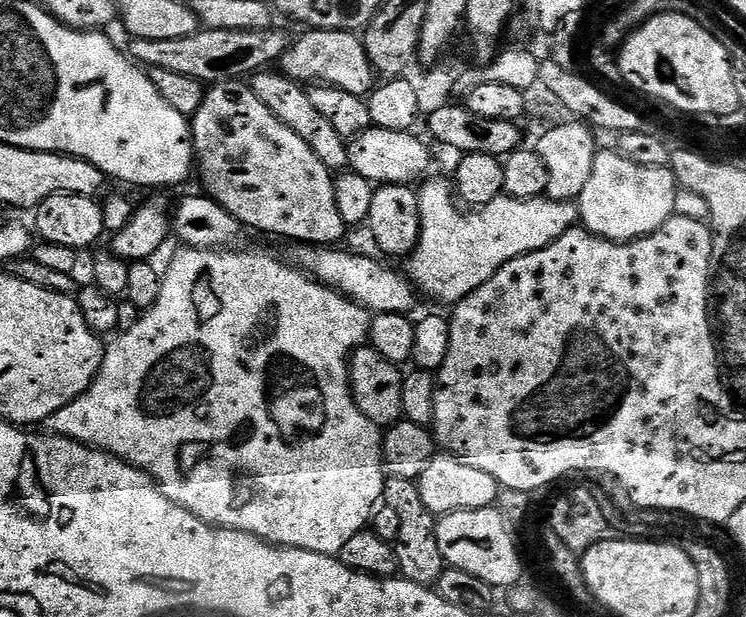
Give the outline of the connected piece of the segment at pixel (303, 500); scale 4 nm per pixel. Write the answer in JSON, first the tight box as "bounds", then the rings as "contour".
{"bounds":[50,246,386,556],"contour":[[[187,246],[177,247],[177,252],[173,254],[172,261],[168,264],[168,269],[164,268],[162,272],[163,284],[162,294],[158,294],[158,302],[147,309],[141,315],[140,321],[132,330],[120,332],[113,344],[107,345],[104,353],[104,361],[100,367],[100,373],[96,375],[96,381],[79,396],[74,402],[62,406],[52,415],[50,421],[51,431],[58,436],[66,436],[69,440],[77,440],[80,444],[86,444],[89,448],[94,448],[102,452],[109,452],[111,456],[117,456],[120,460],[125,460],[128,464],[133,464],[140,471],[148,473],[153,481],[165,492],[171,494],[185,508],[189,508],[199,520],[204,520],[207,524],[215,524],[217,528],[233,528],[239,532],[245,532],[251,536],[256,536],[259,540],[267,540],[270,544],[281,544],[284,548],[301,548],[310,550],[318,554],[327,556],[336,556],[354,534],[365,531],[369,527],[370,521],[381,503],[384,494],[384,481],[386,479],[386,465],[384,462],[384,442],[382,439],[382,430],[362,410],[357,406],[356,400],[352,397],[352,381],[348,378],[350,367],[350,357],[357,348],[361,347],[369,339],[372,326],[372,316],[367,308],[357,304],[354,300],[349,300],[347,296],[336,292],[327,285],[321,284],[319,280],[305,274],[299,267],[291,266],[287,268],[276,256],[271,256],[268,252],[228,252],[232,250],[213,250],[211,248],[189,248]]]}

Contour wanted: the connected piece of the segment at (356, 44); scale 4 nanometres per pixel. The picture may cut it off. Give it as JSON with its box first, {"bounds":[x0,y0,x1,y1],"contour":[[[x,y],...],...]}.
{"bounds":[278,30,378,97],"contour":[[[308,30],[305,36],[291,41],[286,54],[278,61],[279,71],[292,80],[315,82],[346,90],[346,94],[367,97],[378,83],[378,73],[364,49],[363,39],[355,32]]]}

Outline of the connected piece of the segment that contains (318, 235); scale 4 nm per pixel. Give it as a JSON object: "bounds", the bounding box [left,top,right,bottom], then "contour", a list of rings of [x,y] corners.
{"bounds":[190,79,346,246],"contour":[[[239,79],[221,80],[207,89],[202,106],[190,118],[192,126],[192,150],[194,164],[204,183],[203,191],[216,200],[233,218],[247,229],[257,228],[274,236],[286,236],[300,240],[304,246],[336,246],[344,236],[346,225],[338,214],[338,202],[334,198],[334,176],[323,162],[283,124],[270,109],[259,100],[258,94]]]}

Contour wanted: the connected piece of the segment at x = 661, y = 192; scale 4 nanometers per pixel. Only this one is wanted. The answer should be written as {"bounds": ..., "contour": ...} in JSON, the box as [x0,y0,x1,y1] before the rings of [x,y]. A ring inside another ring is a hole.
{"bounds":[578,150,677,242],"contour":[[[600,150],[590,180],[578,199],[580,220],[583,227],[595,236],[621,242],[640,240],[651,232],[657,232],[674,215],[677,189],[671,167],[642,166],[615,150]]]}

